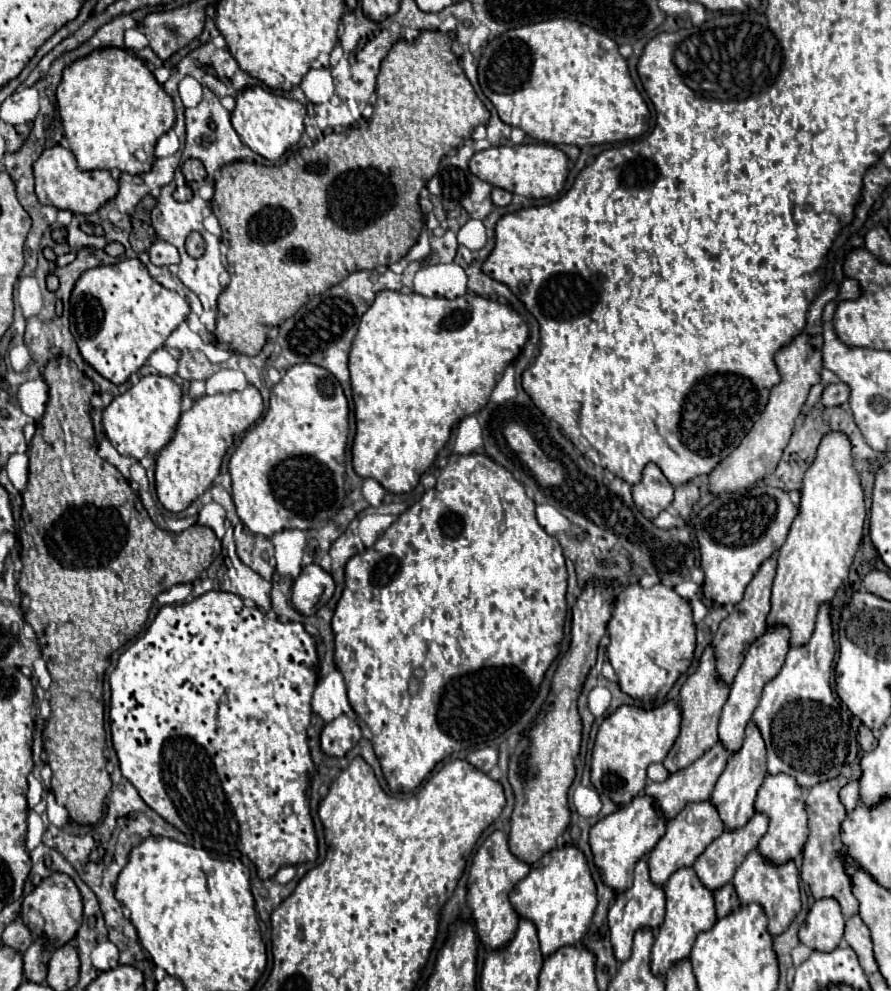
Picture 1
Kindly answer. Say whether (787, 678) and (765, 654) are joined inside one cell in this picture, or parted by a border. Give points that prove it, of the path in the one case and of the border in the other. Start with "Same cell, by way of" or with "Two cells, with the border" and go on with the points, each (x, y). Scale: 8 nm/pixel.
Two cells, with the border (752, 720), (752, 715), (760, 702), (760, 697), (766, 683), (778, 675), (780, 669), (784, 666), (786, 655), (792, 647)

